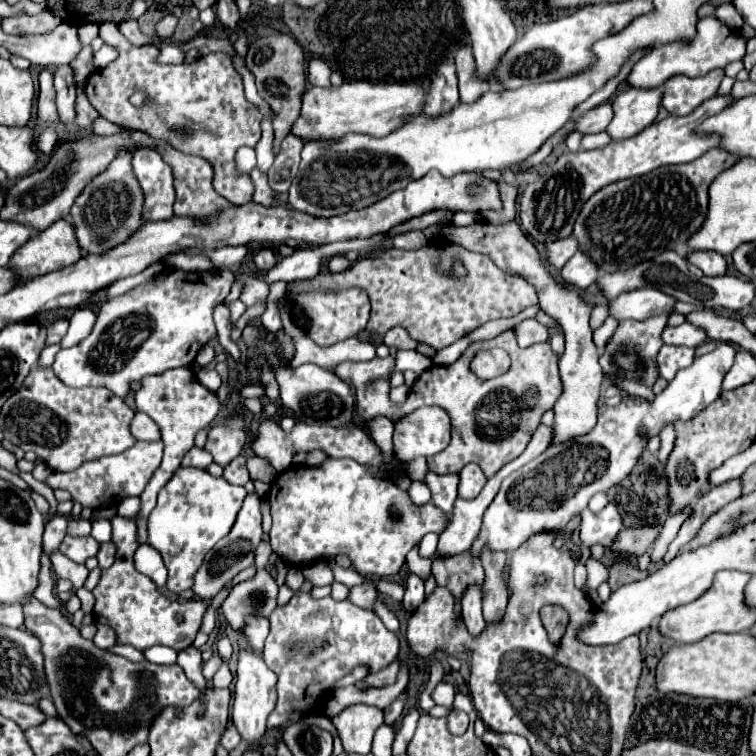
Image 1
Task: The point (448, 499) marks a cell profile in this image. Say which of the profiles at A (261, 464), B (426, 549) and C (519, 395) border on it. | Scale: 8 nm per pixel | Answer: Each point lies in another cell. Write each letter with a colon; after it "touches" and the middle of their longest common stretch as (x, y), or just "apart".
A: apart
B: apart
C: touches (442, 474)

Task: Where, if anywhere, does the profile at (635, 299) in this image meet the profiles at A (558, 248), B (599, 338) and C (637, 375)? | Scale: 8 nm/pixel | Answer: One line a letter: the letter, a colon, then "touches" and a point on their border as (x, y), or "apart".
A: apart
B: touches (614, 318)
C: touches (645, 318)

